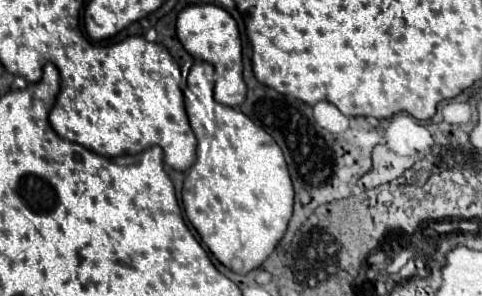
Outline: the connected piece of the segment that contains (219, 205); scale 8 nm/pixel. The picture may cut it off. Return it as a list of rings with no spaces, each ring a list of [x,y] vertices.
[[[186,87],[184,101],[197,137],[197,159],[182,190],[187,219],[219,263],[247,275],[277,247],[293,213],[293,183],[283,151],[245,113],[217,103],[211,93],[199,97]]]

